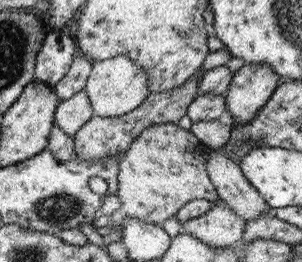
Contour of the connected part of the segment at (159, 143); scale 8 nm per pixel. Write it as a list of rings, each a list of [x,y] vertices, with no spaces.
[[[160,123],[146,127],[128,145],[118,163],[117,189],[122,205],[108,214],[108,227],[112,233],[111,241],[121,238],[121,226],[126,217],[139,218],[149,223],[161,223],[174,216],[175,212],[186,202],[194,199],[214,203],[217,192],[209,181],[205,160],[208,148],[189,130],[178,127],[177,123]]]

